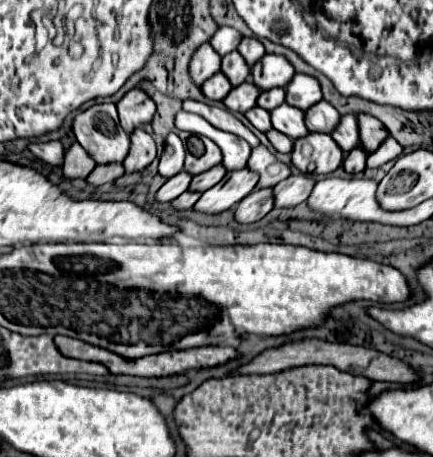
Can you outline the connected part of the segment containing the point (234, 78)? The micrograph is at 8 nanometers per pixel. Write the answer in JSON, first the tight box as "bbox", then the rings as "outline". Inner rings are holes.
{"bbox":[220,51,250,87],"outline":[[[232,51],[230,55],[222,57],[222,69],[220,71],[228,77],[232,87],[238,87],[250,75],[250,67],[246,65],[246,61],[242,59],[242,55],[238,51]]]}

